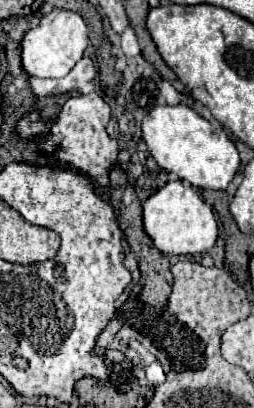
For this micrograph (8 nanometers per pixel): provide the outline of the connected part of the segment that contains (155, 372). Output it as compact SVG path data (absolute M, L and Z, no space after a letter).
M156 360L156 362L152 362L148 368L146 368L146 378L148 378L148 382L150 384L162 384L164 380L166 380L166 374L164 374L164 370L162 370L162 364Z

